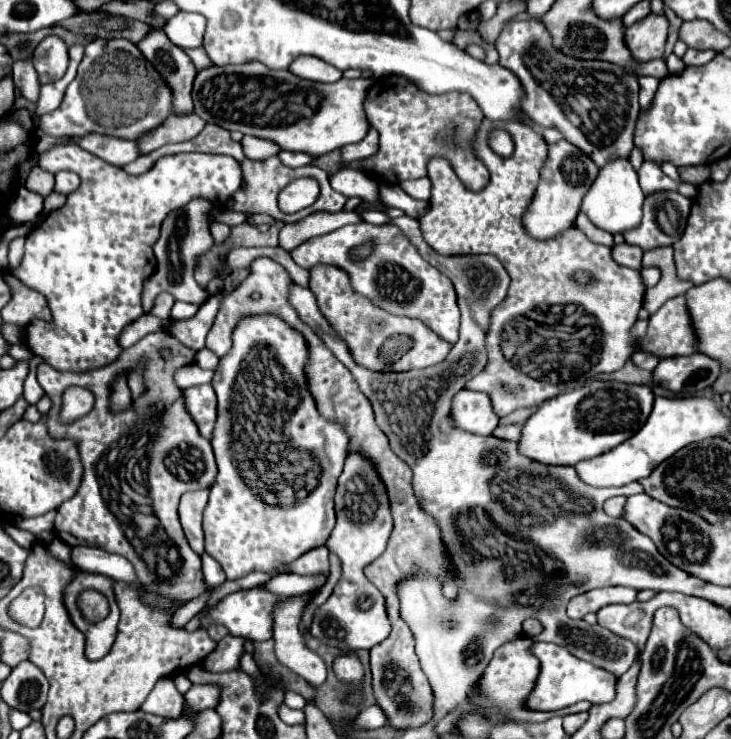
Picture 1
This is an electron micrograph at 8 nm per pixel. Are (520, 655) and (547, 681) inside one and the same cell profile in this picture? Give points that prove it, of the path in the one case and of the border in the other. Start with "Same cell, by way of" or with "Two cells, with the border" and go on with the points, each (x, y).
Two cells, with the border (534, 644), (532, 646), (532, 652), (538, 657), (538, 660), (540, 661), (540, 673), (538, 674), (533, 692), (529, 695), (529, 698), (527, 700)

